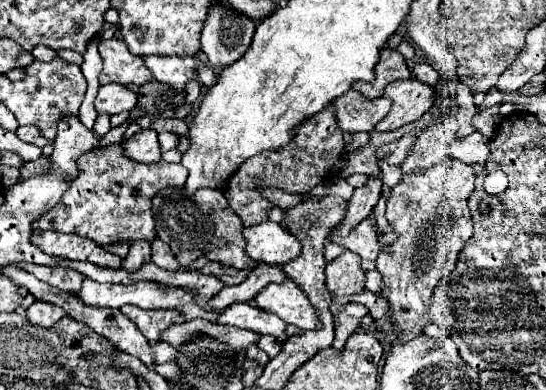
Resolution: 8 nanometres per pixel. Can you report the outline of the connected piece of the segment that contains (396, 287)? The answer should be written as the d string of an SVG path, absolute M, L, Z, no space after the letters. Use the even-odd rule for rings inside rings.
M445 158L429 170L403 174L401 182L391 190L387 220L399 238L389 246L389 252L377 258L377 270L383 276L377 296L389 302L389 316L399 342L423 334L423 328L431 322L429 308L437 284L451 274L459 252L473 236L473 220L467 206L473 188L473 168L461 160Z

